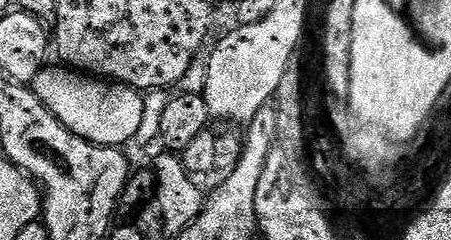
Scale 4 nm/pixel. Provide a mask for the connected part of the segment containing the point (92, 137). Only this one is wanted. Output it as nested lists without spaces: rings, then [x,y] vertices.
[[[45,67],[34,78],[31,88],[38,95],[40,102],[63,123],[74,135],[86,139],[95,145],[111,145],[113,147],[127,146],[127,141],[132,141],[140,133],[144,125],[144,97],[139,89],[131,89],[128,85],[113,83],[107,79],[97,79],[91,75],[85,75],[71,67],[59,67],[51,69]]]

